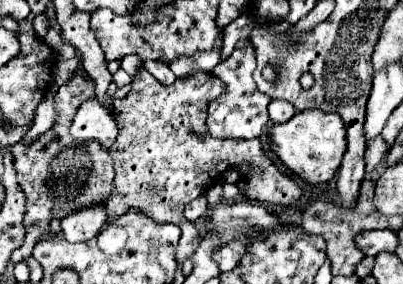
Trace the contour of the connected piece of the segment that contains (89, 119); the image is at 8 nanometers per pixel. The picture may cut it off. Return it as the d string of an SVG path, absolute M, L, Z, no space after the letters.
M88 99L82 103L82 107L74 117L72 133L98 141L102 149L110 149L118 137L118 125L110 109L102 107L96 99Z

